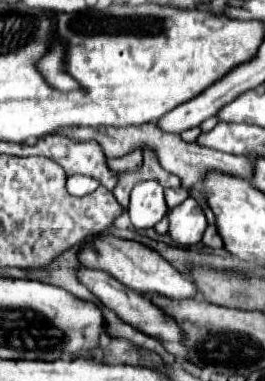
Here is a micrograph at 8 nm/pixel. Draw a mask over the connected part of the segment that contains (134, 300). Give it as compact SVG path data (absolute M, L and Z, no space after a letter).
M77 264L77 280L89 288L89 292L93 292L103 306L111 308L113 312L117 312L117 316L121 320L125 320L127 324L131 324L133 328L141 330L143 334L149 336L161 336L165 340L173 340L173 342L181 342L183 340L183 332L177 326L177 322L173 318L169 318L167 314L163 314L161 308L157 308L149 298L145 298L143 294L137 294L133 290L129 290L127 286L121 286L121 282L117 282L115 278L109 278L109 274L101 272L101 270L89 270L83 264Z

